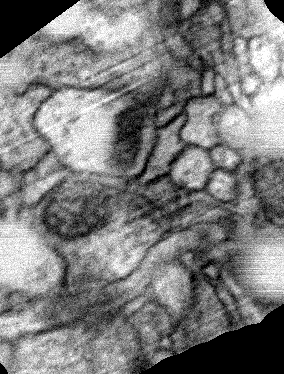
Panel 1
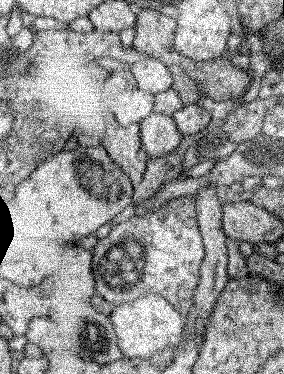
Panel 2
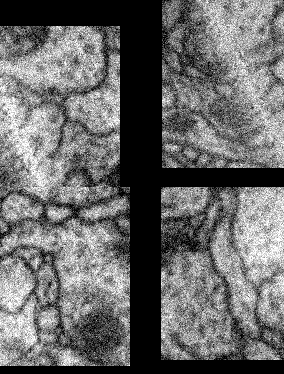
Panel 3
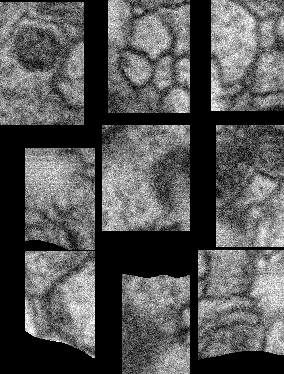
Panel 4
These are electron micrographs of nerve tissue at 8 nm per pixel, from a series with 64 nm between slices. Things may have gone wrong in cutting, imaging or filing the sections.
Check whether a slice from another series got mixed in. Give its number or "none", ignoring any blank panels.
none

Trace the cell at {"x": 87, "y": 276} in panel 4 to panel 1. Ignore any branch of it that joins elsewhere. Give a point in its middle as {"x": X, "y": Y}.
{"x": 77, "y": 371}

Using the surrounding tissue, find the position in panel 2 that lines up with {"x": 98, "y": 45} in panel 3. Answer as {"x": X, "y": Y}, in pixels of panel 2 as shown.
{"x": 26, "y": 195}

